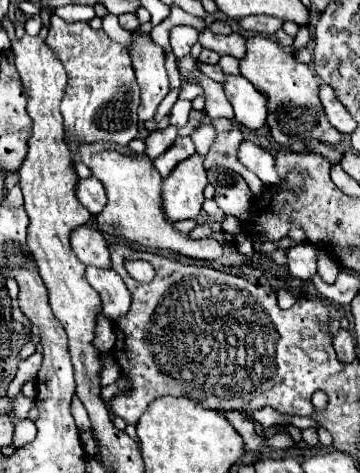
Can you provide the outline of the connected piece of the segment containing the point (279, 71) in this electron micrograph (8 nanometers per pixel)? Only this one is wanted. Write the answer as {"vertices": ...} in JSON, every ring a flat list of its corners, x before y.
{"vertices":[[251,36,247,38,247,54,239,62,241,74,261,92,267,96,267,124,271,136,277,144,289,148,293,142,305,140,319,140,325,144,337,144,341,134,329,124,323,106,319,102,319,86,321,80,309,70,307,64,297,62,297,58,285,52,279,42,273,42,265,36]]}

